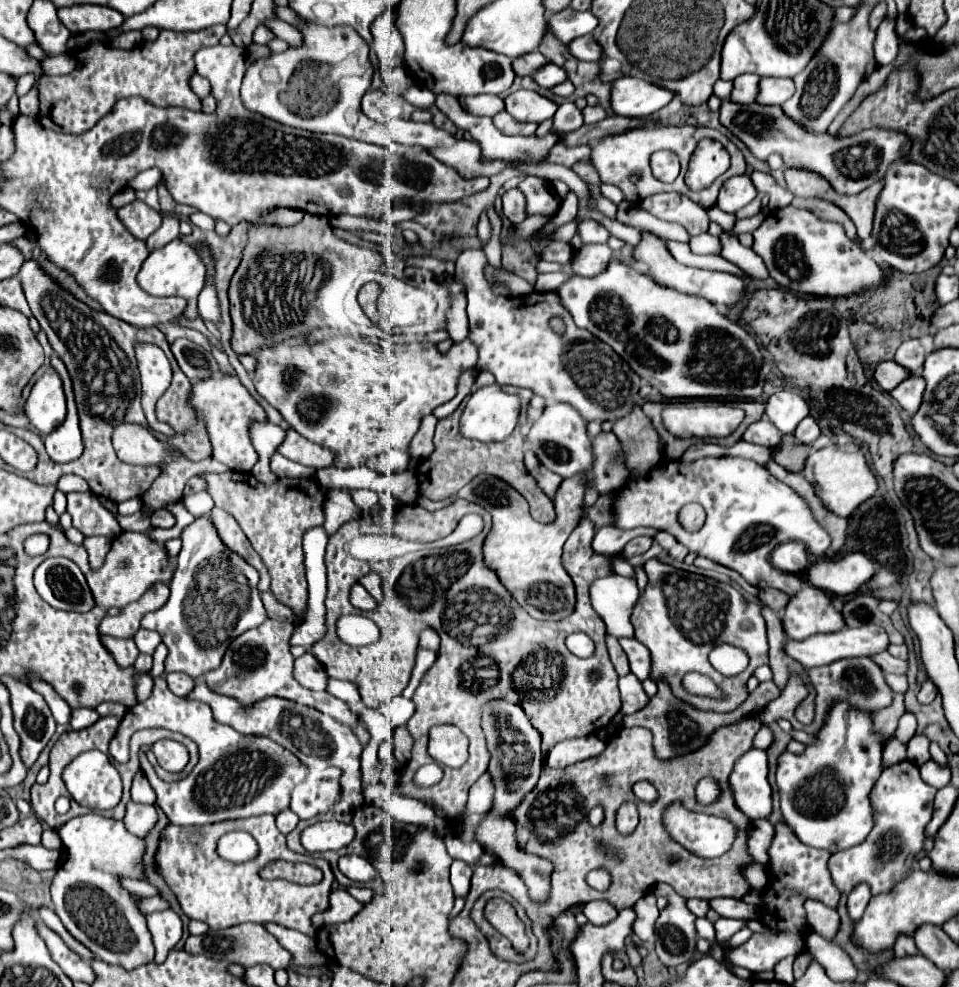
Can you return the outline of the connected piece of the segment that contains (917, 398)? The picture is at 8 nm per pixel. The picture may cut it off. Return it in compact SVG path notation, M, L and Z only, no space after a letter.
M910 376L908 380L904 380L898 388L894 388L890 394L892 398L910 414L918 412L920 404L922 404L922 394L924 394L926 382L922 376Z

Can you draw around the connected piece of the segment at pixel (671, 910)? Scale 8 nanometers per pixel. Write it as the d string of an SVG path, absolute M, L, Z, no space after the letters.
M658 883L655 887L670 900L670 906L660 912L656 924L656 954L668 968L690 964L696 954L696 916L671 886Z

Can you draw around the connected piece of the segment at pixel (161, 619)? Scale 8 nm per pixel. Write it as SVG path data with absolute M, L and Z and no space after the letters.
M208 514L186 526L180 540L182 550L170 580L170 598L160 610L146 614L142 626L160 632L168 648L166 672L184 672L200 678L204 672L202 660L208 660L208 670L216 670L230 642L242 632L262 624L266 610L258 590L256 568L222 542Z

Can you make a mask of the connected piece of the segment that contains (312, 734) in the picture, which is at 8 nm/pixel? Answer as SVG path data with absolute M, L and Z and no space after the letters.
M198 682L194 686L194 690L186 696L186 700L198 700L198 702L208 704L212 708L214 720L218 720L220 724L230 724L232 728L236 728L242 734L274 738L286 750L294 752L294 756L298 756L304 764L316 764L318 760L324 760L330 766L342 768L342 778L340 778L342 800L338 800L338 804L336 804L338 812L350 812L364 804L362 770L360 770L362 744L358 742L358 738L354 736L350 726L336 722L332 716L318 712L316 708L308 708L308 706L302 706L302 704L296 704L292 700L278 698L278 696L268 696L246 708L236 698L210 690L206 682Z

